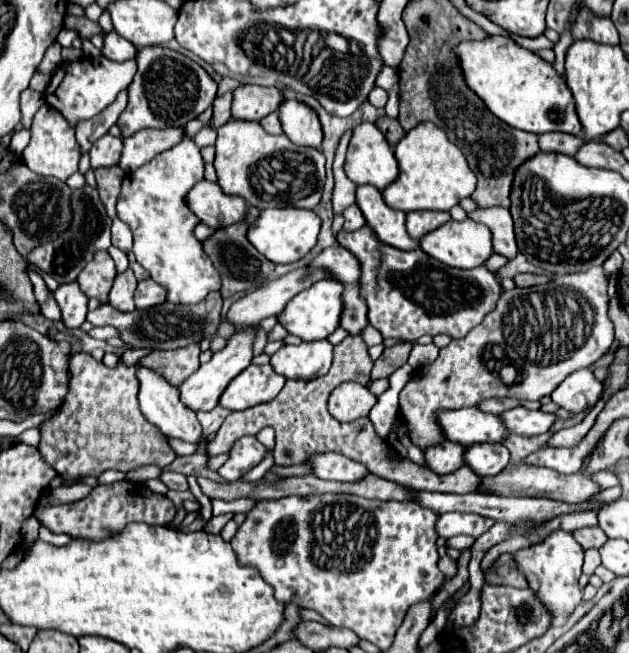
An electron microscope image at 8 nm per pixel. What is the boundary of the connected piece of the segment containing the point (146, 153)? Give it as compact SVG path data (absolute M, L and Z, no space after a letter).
M172 127L172 129L160 129L160 131L138 131L136 135L124 139L124 151L120 157L120 167L130 173L138 169L140 165L148 163L152 157L158 153L178 145L184 139L184 129L182 127Z

